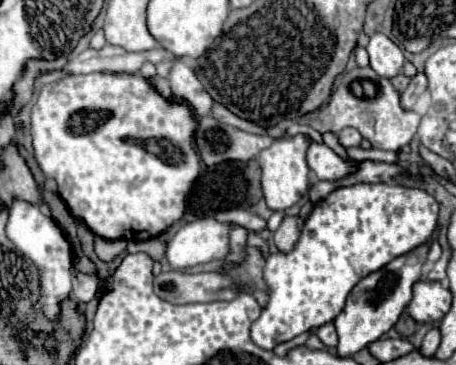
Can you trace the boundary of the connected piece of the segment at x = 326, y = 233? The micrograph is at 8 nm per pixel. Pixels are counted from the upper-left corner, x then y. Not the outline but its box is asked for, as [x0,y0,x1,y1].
[250,183,438,349]

